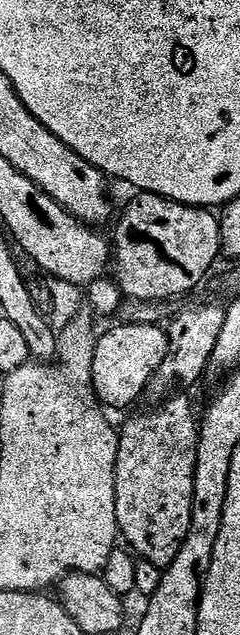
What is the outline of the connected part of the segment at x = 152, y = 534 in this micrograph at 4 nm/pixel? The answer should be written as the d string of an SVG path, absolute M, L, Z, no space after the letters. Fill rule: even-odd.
M176 393L165 398L161 407L136 415L123 428L119 428L120 444L116 462L116 525L129 548L150 565L166 568L190 529L190 505L194 493L194 465L196 464L196 440L198 438L198 411L186 396Z

